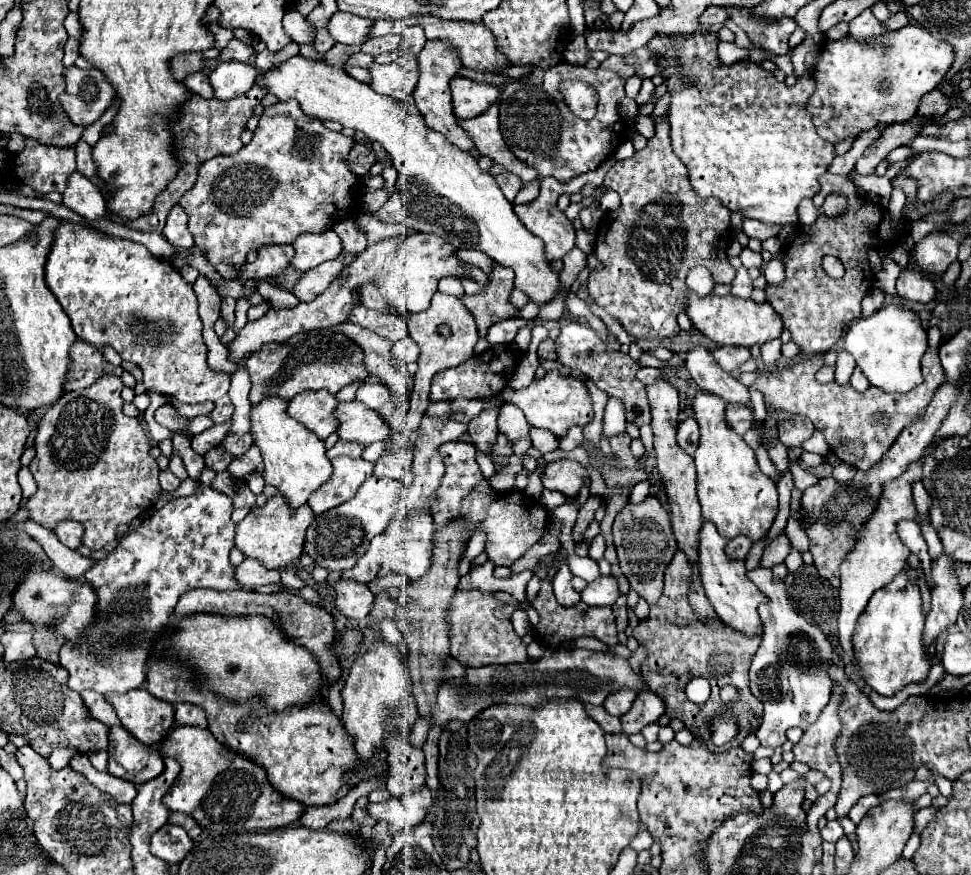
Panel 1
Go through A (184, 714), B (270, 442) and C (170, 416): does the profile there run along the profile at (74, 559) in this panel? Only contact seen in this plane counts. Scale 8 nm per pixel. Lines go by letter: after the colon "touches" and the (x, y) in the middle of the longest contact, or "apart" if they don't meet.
A: apart
B: apart
C: apart

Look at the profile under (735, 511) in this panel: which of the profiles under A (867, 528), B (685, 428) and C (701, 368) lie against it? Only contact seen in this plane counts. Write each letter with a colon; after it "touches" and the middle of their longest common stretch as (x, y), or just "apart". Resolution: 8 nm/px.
A: apart
B: touches (699, 434)
C: touches (713, 394)

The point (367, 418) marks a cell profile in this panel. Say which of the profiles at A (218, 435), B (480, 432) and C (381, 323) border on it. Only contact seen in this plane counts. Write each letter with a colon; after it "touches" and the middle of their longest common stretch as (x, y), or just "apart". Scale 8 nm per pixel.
A: apart
B: apart
C: apart

